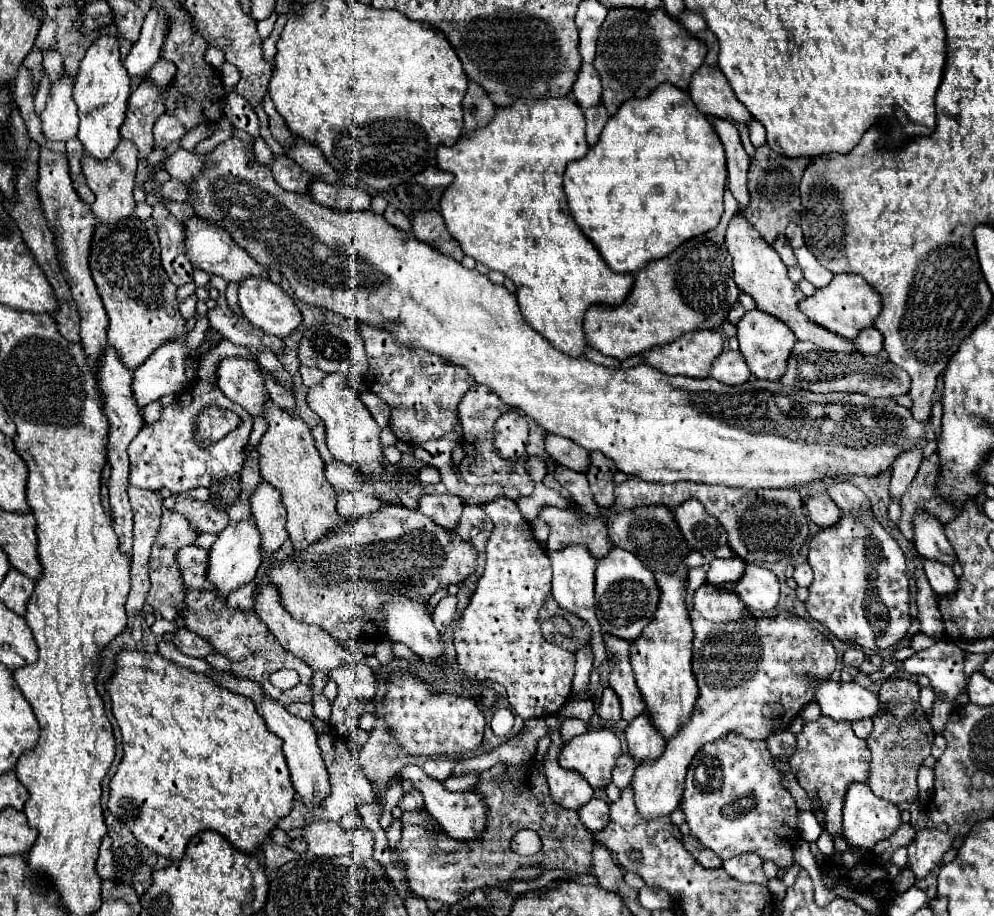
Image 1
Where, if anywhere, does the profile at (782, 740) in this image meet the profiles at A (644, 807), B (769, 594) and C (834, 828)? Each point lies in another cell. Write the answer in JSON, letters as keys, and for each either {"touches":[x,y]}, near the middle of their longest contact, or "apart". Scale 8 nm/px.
{"A":{"touches":[774,732]},"B":"apart","C":{"touches":[794,746]}}

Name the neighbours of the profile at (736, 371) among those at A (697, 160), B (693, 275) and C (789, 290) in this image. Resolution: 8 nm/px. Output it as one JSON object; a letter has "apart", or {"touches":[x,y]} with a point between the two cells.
{"A":"apart","B":"apart","C":"apart"}

